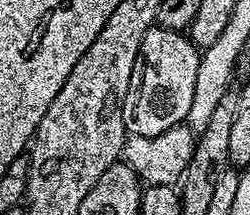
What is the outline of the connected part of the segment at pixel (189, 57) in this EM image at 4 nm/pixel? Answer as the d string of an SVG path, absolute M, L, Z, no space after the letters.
M149 29L138 52L138 62L128 83L122 114L127 134L158 136L185 122L192 111L192 95L196 91L196 71L202 54L185 32L176 29Z

